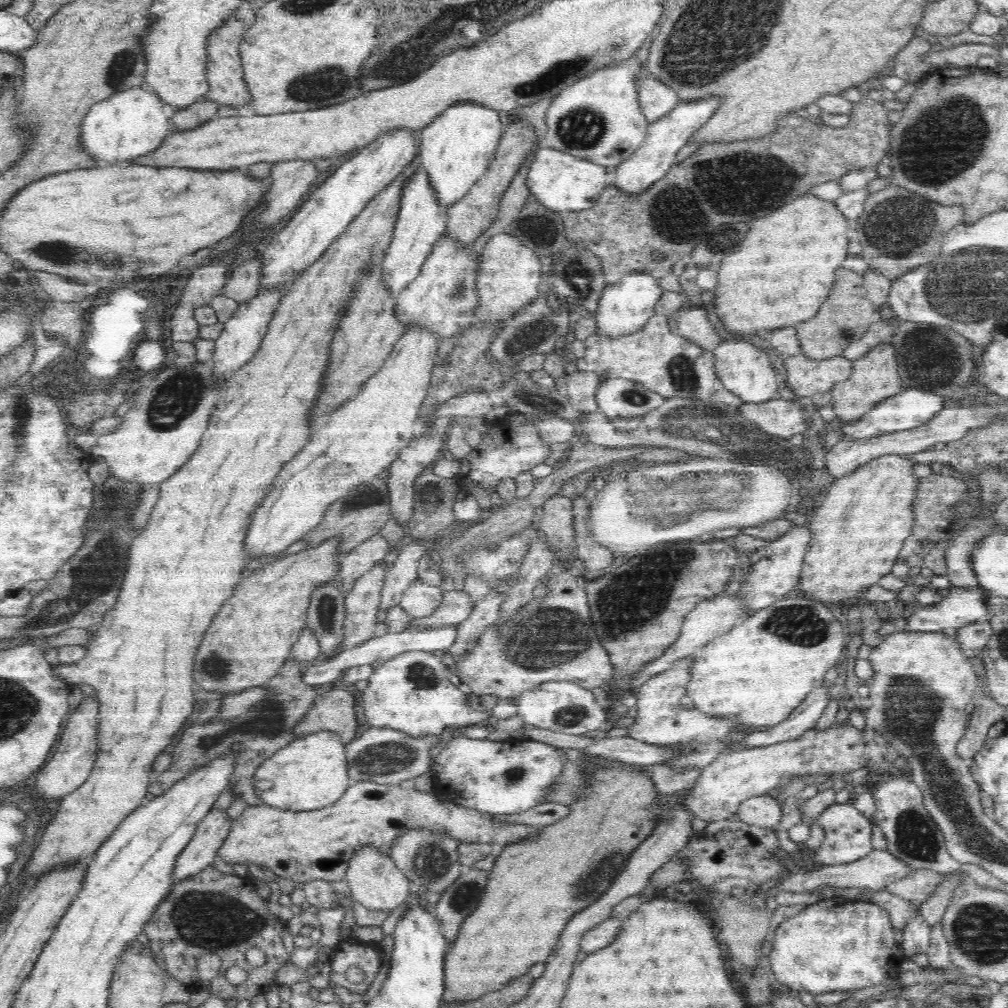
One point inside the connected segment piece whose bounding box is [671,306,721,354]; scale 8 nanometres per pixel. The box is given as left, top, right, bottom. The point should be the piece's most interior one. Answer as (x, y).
(692, 324)

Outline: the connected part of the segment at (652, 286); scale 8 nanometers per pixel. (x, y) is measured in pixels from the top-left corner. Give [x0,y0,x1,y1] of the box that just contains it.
[591,272,662,338]

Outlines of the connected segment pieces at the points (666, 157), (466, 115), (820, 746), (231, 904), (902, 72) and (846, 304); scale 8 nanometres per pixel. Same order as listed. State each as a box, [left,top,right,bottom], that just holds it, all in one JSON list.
[[610,98,722,194],[420,102,501,209],[678,723,898,825],[141,866,291,1001],[894,36,932,82],[798,270,876,360]]

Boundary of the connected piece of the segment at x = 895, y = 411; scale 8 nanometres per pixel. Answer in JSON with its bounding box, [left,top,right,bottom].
[841,388,948,440]

